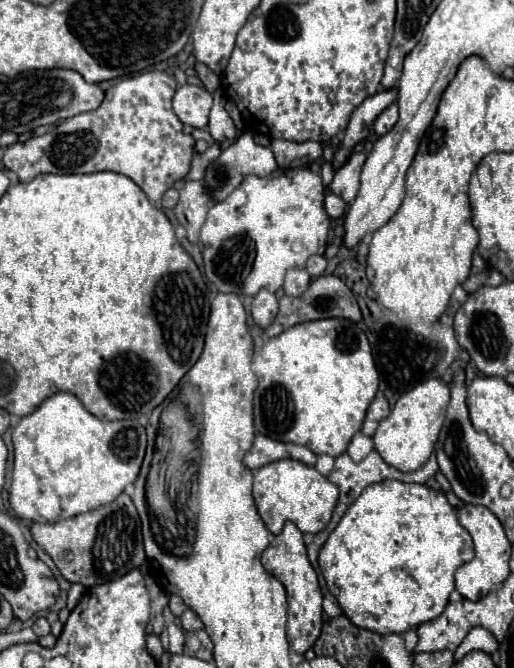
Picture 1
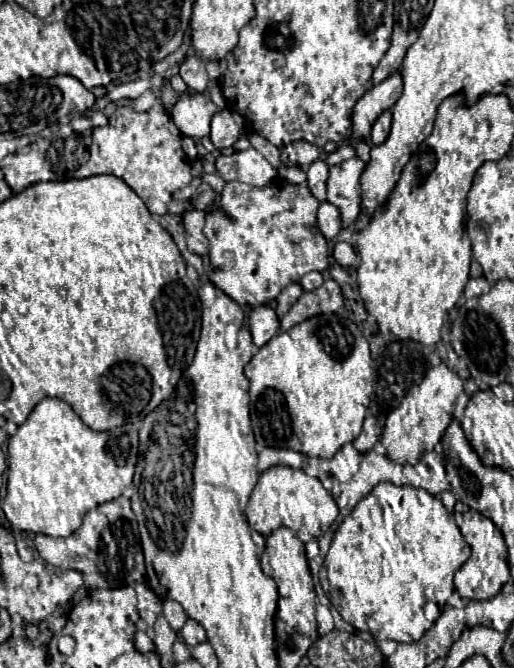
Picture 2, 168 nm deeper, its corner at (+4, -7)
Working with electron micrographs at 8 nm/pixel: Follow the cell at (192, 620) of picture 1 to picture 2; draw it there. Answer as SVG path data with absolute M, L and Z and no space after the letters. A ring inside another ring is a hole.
M186 619L186 623L184 623L182 629L180 629L180 635L182 635L182 639L184 639L184 643L186 643L188 647L194 647L196 643L200 643L200 641L206 639L204 627L202 627L200 623L192 621L192 619Z

